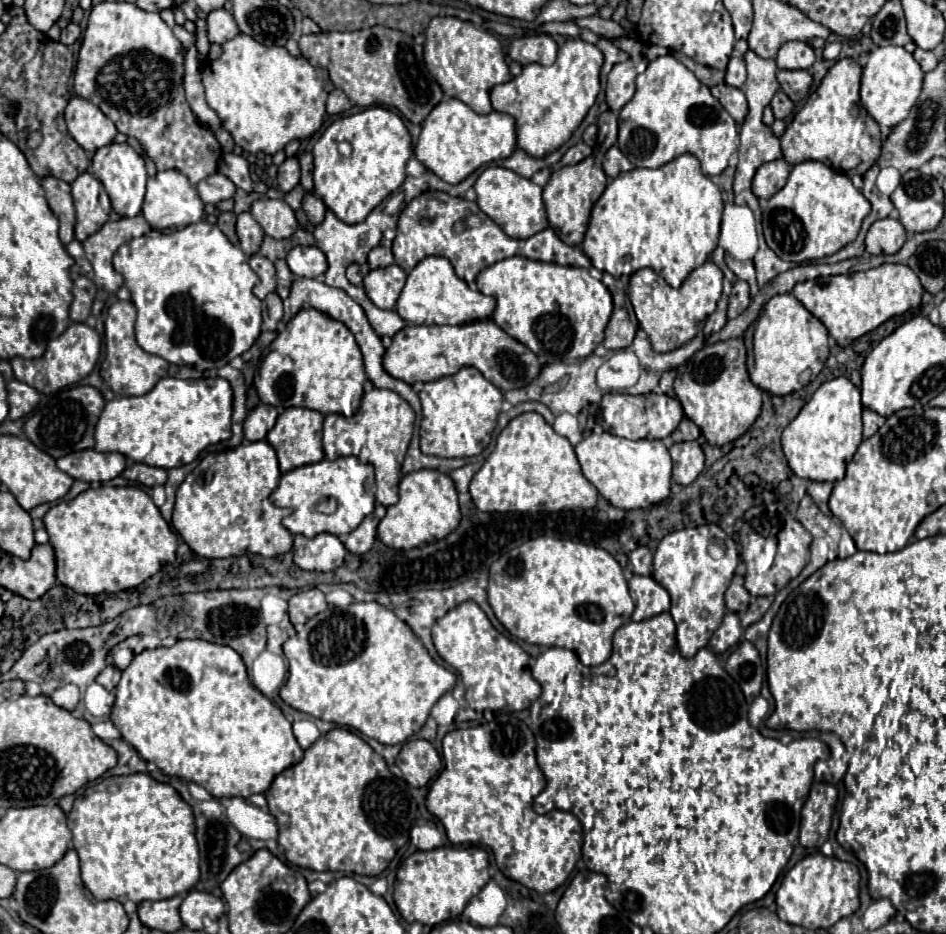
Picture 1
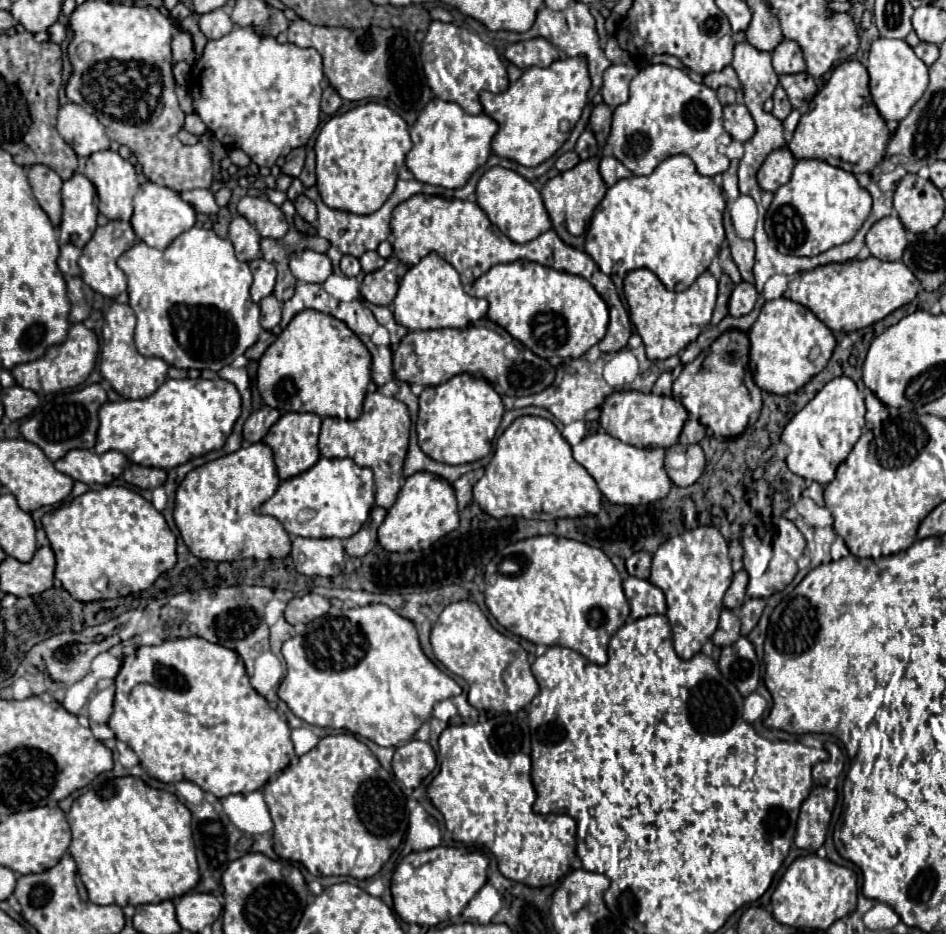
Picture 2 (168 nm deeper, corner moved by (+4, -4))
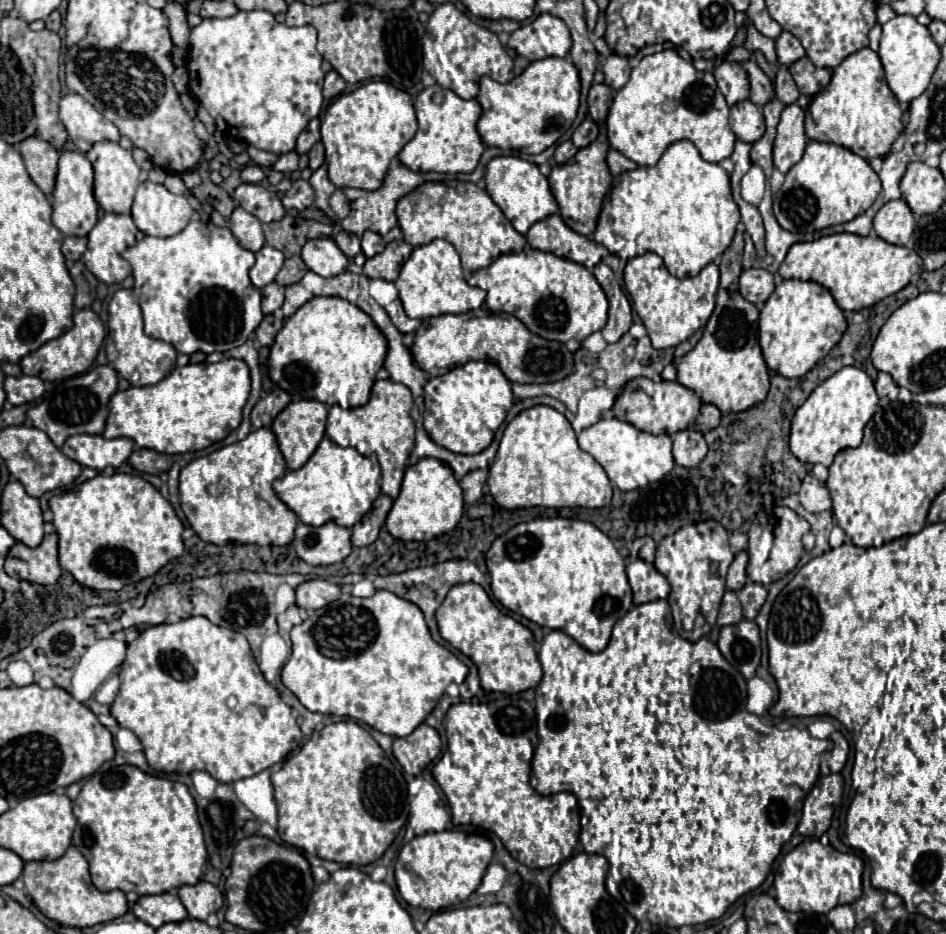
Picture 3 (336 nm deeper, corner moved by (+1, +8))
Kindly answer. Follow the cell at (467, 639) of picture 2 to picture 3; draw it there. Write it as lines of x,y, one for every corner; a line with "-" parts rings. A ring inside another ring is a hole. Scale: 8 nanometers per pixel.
478,583
454,585
436,611
440,635
464,655
468,655
480,673
486,691
520,693
532,689
542,679
542,667
534,649
534,635
514,617
504,615

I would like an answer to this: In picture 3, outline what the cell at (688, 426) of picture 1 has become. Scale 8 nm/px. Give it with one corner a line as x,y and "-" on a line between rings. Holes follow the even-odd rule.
704,403
704,405
700,407
698,417
696,417
696,425
694,425
694,429
700,431
700,433
706,433
706,431
710,431
712,427
718,427
720,417
722,417
722,413
720,413
720,409
718,409
716,405

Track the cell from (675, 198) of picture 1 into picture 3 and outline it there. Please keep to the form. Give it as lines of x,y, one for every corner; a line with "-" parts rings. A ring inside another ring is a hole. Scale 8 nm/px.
690,141
672,143
658,165
638,167
634,171
626,171
624,175
614,179
610,189
610,201
604,201
598,227
594,231
594,241
604,245
610,253
620,259
632,259
636,255
644,255
648,251
660,255
674,277
690,277
698,275
708,263
712,263
718,255
722,255
736,233
736,225
740,221
738,205
730,193
730,177
718,163
708,163
702,159
700,151

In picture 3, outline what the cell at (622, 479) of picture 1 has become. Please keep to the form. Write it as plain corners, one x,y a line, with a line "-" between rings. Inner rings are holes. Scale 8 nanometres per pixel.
602,419
590,427
586,427
578,435
578,445
582,451
588,451
606,471
610,481
622,489
642,489
652,481
660,481
664,475
668,475
674,469
674,457
672,457
672,439
664,435
650,435
644,431
638,431
626,421
620,419

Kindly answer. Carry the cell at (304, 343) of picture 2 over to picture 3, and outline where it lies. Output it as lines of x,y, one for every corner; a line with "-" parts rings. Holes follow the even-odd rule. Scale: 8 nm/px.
312,297
308,303
304,303
282,327
282,331
276,335
276,341
270,349
268,357
268,367
270,367
270,377
272,381
282,387
274,389
268,393
264,399
260,399
254,409
252,409
252,427
270,427
274,417
290,403
290,395
296,399
316,399
326,405
340,405
344,409
348,407
360,407
368,403
370,389
376,381
378,369
384,365
388,351
388,341
382,335
380,329
374,325
374,321
356,305
348,303
346,299
340,297

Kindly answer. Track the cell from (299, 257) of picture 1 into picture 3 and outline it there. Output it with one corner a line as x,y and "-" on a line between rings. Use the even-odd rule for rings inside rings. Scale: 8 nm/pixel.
312,239
302,249
306,267
322,277
336,277
346,271
350,259
336,247
332,239

